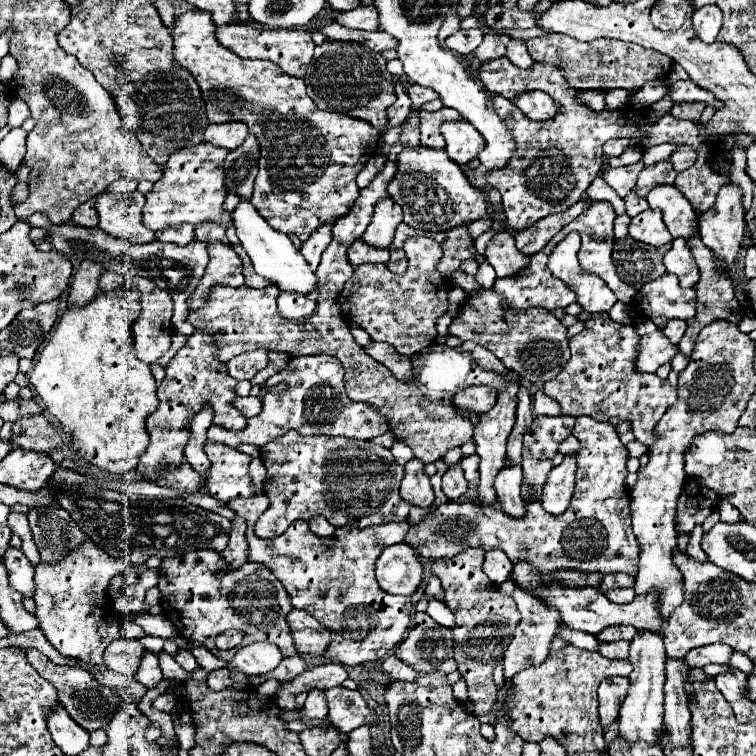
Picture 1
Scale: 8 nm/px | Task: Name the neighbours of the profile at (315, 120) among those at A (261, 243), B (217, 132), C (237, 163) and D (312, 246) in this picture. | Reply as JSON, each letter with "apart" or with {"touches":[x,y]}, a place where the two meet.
{"A":{"touches":[265,219]},"B":{"touches":[232,121]},"C":{"touches":[257,162]},"D":{"touches":[316,228]}}

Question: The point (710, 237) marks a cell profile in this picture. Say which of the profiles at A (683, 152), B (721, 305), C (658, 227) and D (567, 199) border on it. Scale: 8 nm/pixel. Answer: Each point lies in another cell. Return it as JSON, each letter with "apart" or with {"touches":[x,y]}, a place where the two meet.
{"A":"apart","B":{"touches":[710,249]},"C":"apart","D":{"touches":[715,199]}}

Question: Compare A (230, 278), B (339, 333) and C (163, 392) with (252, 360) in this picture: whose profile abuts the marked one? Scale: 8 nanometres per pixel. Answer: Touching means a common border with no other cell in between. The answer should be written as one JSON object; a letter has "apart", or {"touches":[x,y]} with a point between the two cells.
{"A":"apart","B":{"touches":[247,351]},"C":{"touches":[229,373]}}

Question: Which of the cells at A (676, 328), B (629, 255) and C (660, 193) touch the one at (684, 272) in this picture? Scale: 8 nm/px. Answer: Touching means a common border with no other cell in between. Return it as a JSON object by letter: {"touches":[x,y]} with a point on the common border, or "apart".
{"A":"apart","B":{"touches":[662,258]},"C":{"touches":[681,237]}}

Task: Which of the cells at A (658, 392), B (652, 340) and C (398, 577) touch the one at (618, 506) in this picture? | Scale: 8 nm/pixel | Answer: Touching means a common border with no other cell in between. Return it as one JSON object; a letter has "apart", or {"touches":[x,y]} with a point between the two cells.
{"A":{"touches":[592,417]},"B":"apart","C":{"touches":[411,548]}}

